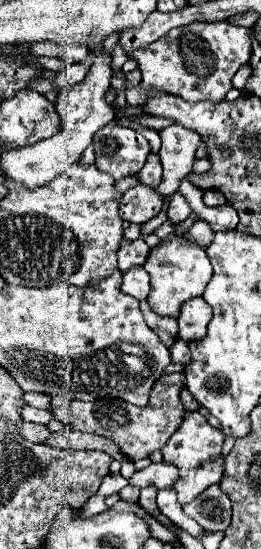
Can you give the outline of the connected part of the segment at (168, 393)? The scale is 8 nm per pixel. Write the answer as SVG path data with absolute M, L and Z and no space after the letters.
M172 373L168 375L168 379L160 377L154 383L150 391L150 401L146 407L136 407L124 401L122 409L98 409L98 405L92 401L74 399L66 409L50 407L48 411L54 415L54 419L62 421L74 431L90 431L110 439L112 443L120 447L122 455L128 461L138 461L138 459L150 457L150 453L154 453L156 449L162 449L168 443L168 439L174 435L174 431L180 427L184 405L180 403L178 395L182 387L184 387L184 373Z

